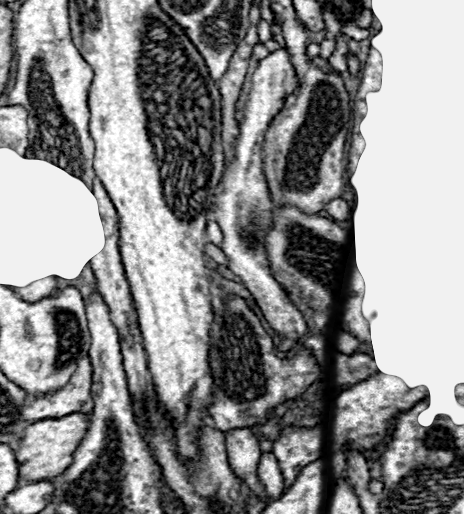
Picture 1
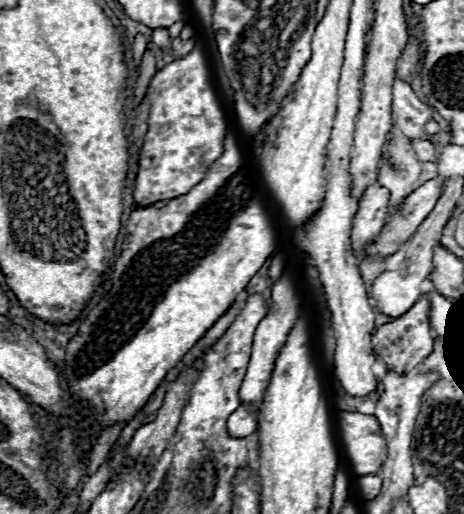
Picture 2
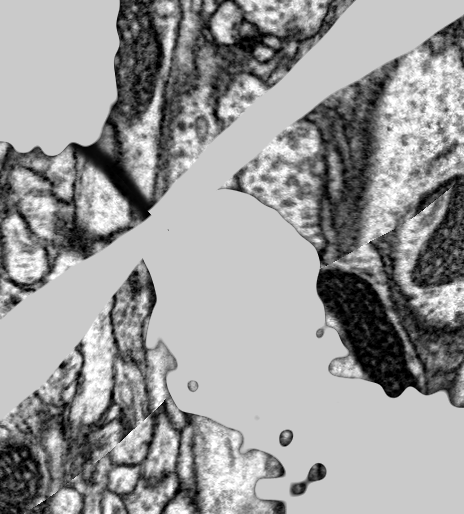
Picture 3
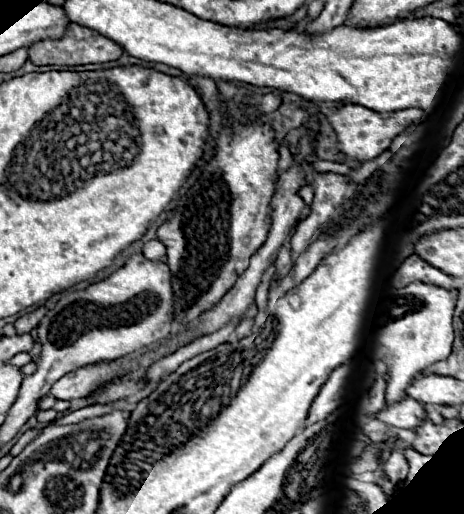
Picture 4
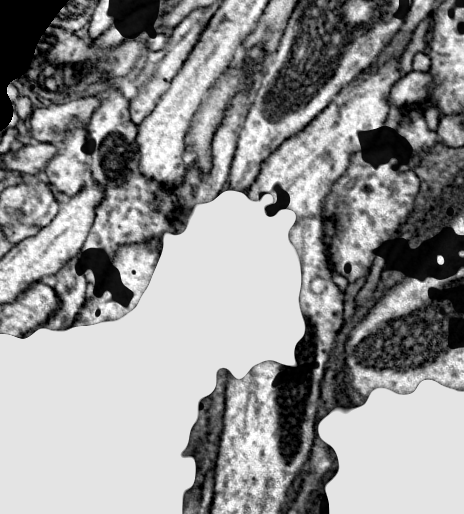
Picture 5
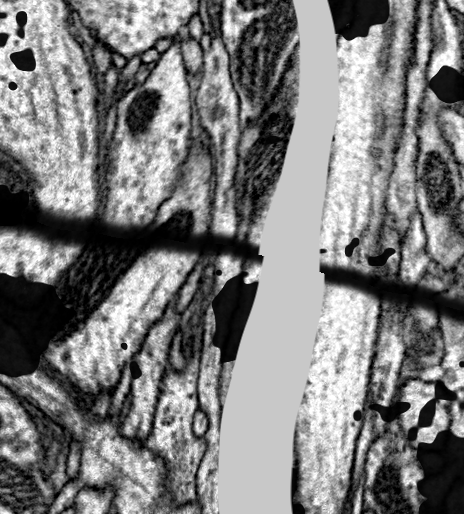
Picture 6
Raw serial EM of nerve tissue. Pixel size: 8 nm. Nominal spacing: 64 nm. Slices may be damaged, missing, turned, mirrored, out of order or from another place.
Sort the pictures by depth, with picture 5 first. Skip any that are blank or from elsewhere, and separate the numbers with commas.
5, 3, 2, 6, 4, 1

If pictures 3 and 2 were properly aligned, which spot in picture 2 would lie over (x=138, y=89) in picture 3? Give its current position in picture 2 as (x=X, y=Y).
(x=259, y=91)

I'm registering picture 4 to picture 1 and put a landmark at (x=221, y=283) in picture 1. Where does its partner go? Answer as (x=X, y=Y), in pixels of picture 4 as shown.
(x=312, y=255)

